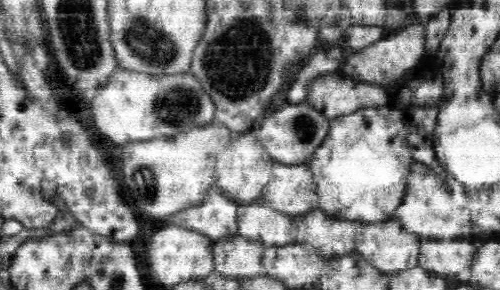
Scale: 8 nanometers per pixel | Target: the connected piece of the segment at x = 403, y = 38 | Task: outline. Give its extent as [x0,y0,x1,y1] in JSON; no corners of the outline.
[342,25,426,87]

